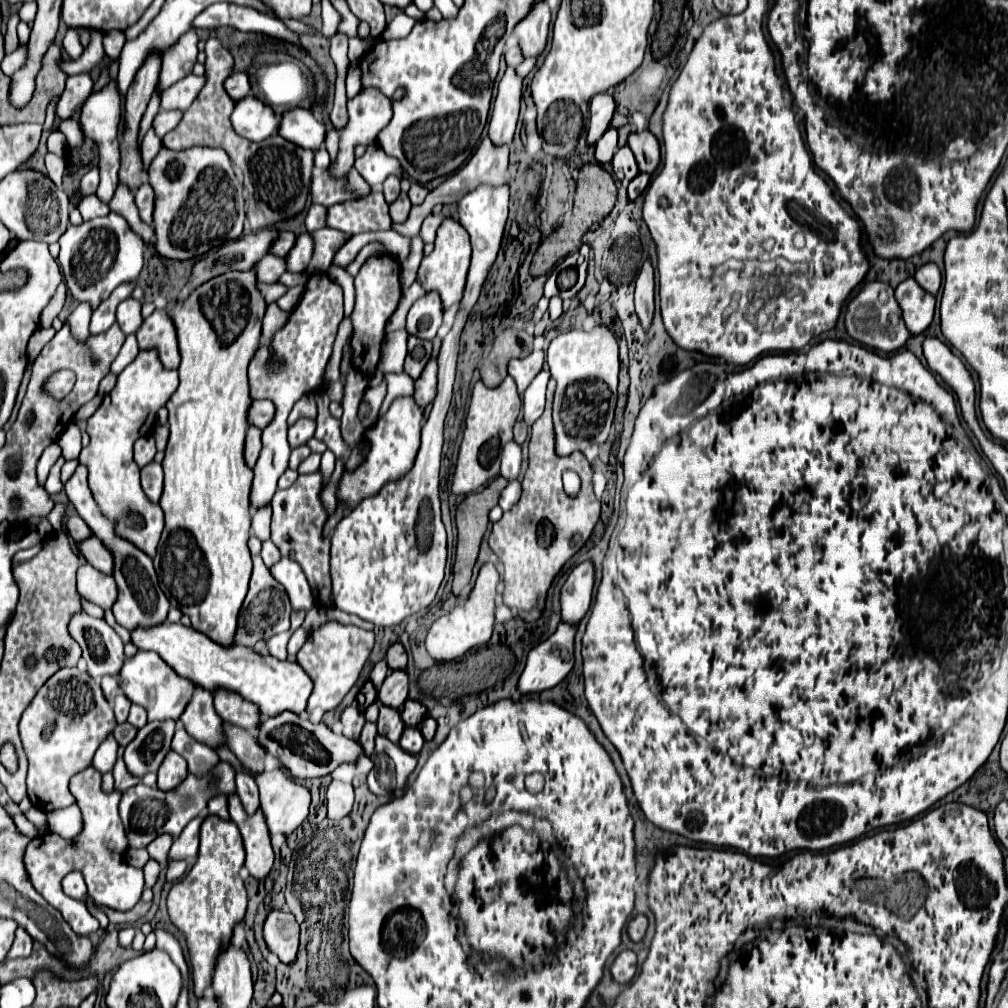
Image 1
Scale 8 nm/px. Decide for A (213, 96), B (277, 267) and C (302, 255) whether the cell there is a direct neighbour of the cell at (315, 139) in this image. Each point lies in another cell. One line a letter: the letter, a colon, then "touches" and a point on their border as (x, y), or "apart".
A: touches (297, 144)
B: apart
C: apart

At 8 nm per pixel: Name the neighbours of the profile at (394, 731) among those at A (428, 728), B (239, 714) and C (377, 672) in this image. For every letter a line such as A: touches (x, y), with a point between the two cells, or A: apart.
A: apart
B: apart
C: apart

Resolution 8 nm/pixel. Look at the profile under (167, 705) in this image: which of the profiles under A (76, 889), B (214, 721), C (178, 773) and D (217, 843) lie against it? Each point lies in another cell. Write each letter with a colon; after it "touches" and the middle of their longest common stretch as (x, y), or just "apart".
A: apart
B: touches (187, 703)
C: apart
D: apart

